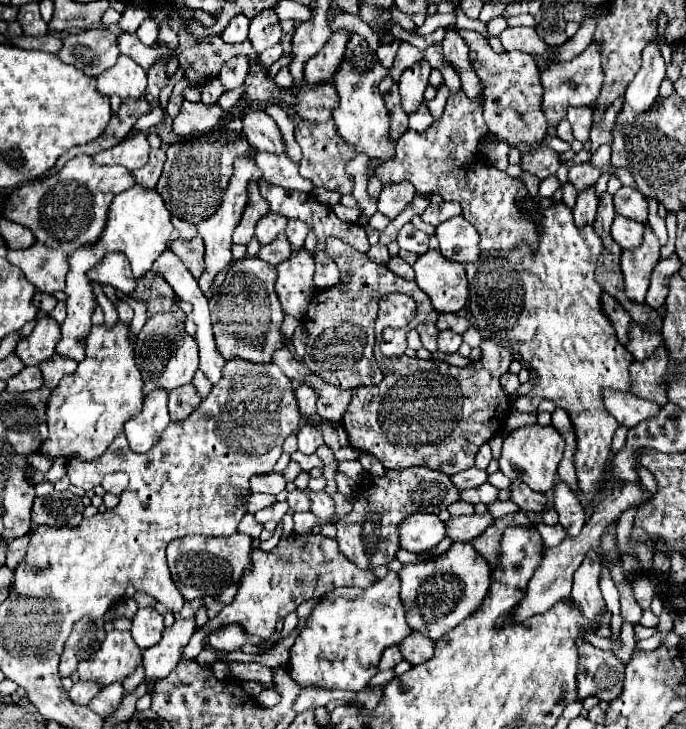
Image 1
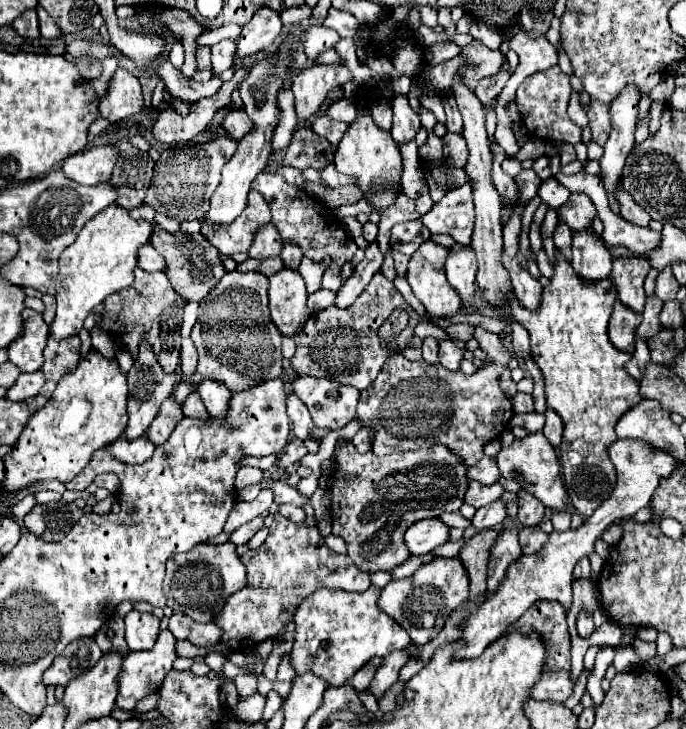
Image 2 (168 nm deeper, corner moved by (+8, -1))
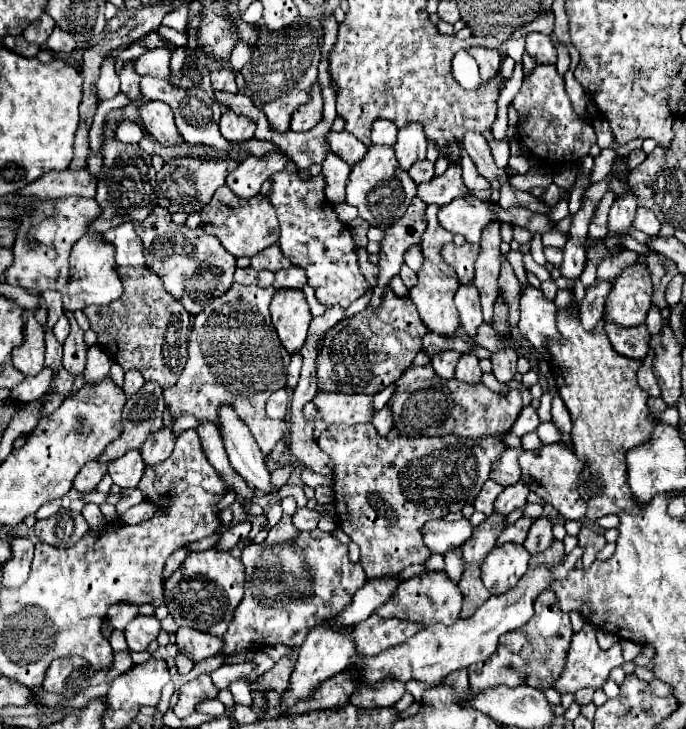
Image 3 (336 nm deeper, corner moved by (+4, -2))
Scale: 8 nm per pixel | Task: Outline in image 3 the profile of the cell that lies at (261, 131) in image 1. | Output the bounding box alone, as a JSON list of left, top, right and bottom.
[220,110,256,142]

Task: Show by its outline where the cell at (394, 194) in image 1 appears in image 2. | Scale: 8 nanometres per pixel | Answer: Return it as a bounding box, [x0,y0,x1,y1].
[378,195,420,253]

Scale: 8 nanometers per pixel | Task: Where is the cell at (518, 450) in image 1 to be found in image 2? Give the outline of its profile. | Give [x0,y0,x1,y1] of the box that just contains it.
[496,431,568,511]

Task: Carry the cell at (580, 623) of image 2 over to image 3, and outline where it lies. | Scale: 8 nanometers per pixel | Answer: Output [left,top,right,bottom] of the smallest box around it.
[552,624,624,694]

